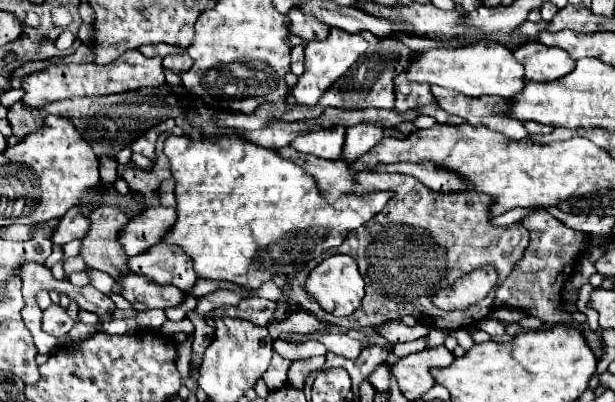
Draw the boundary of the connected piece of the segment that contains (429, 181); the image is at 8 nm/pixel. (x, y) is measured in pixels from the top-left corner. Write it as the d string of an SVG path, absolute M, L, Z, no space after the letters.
M429 162L423 164L391 164L391 172L401 172L415 176L419 182L429 186L437 192L465 192L467 186L461 182L461 178L453 172L447 172L443 168L437 168Z

